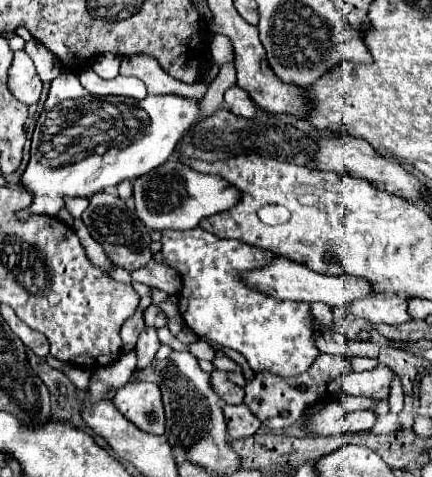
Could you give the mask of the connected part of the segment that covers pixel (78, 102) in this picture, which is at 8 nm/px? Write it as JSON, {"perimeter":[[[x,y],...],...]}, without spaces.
{"perimeter":[[[68,72],[54,78],[50,82],[50,92],[32,136],[30,162],[22,176],[22,184],[34,196],[34,204],[30,206],[32,212],[56,216],[64,206],[62,196],[92,196],[94,192],[100,192],[108,186],[118,186],[126,178],[134,180],[148,174],[168,160],[184,132],[200,120],[200,114],[200,100],[186,96],[162,94],[146,96],[144,100],[126,96],[94,96],[80,84],[76,74]]]}

